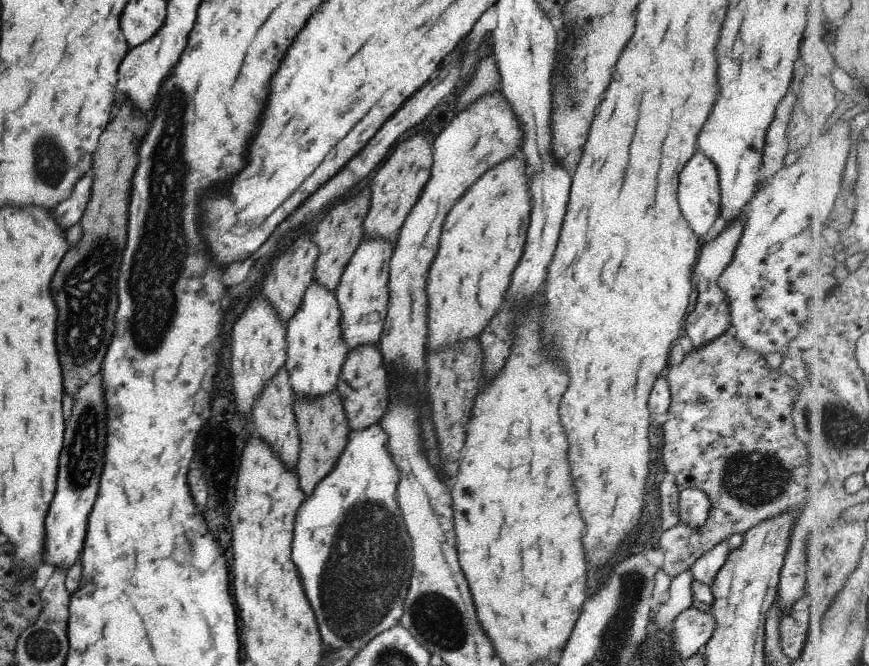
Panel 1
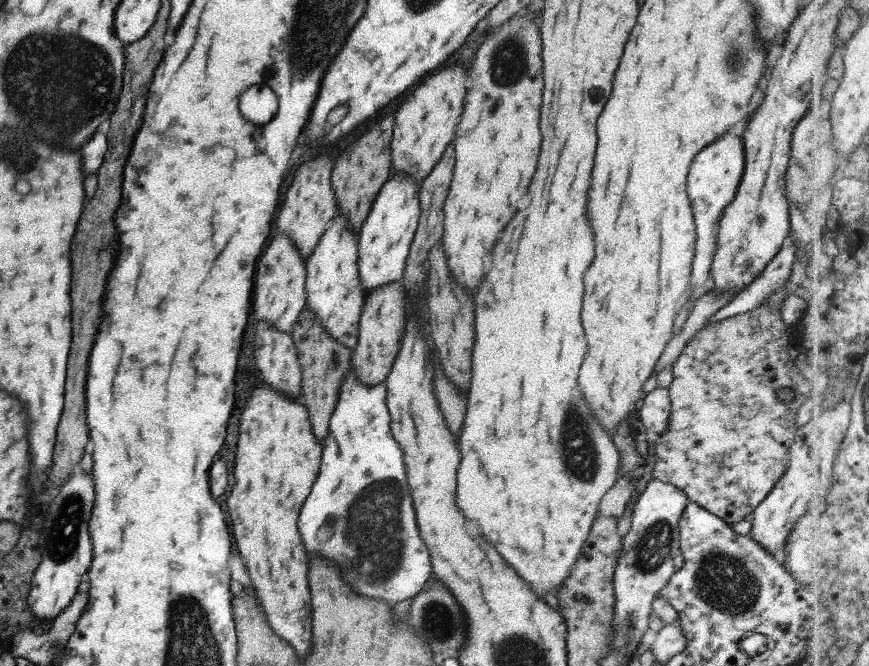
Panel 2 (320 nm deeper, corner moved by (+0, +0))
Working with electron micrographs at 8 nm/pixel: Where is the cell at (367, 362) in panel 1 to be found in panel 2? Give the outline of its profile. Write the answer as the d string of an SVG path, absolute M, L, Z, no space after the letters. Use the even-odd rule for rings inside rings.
M393 281L371 289L364 297L358 322L356 345L351 351L350 366L363 386L385 381L400 347L407 316L407 293L401 281Z

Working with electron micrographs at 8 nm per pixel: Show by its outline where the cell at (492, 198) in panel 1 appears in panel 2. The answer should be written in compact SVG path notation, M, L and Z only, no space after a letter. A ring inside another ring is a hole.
M529 8L513 15L508 18L502 25L495 27L487 36L485 40L481 42L479 50L475 52L475 58L473 58L473 64L471 64L471 72L469 72L469 78L471 78L471 86L467 88L467 94L463 101L463 110L458 120L454 137L452 138L453 154L455 154L455 166L453 166L453 178L451 178L451 188L449 188L449 194L445 198L445 206L443 206L443 244L445 256L447 256L447 266L451 270L451 274L455 276L455 280L469 288L469 292L473 294L478 287L479 278L483 276L483 270L486 270L487 266L483 268L483 256L491 250L491 246L495 244L499 232L503 230L503 226L509 222L511 214L515 214L517 210L517 204L519 200L523 200L525 196L525 190L527 190L527 184L531 180L531 174L535 172L535 160L537 160L537 152L539 152L539 128L537 128L537 122L539 122L539 104L541 104L541 40L539 40L539 32L537 32L537 26L535 26L535 20L531 14L529 14Z

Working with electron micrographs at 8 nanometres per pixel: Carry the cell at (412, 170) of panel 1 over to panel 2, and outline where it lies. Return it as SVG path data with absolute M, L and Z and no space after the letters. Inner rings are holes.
M447 66L441 68L433 74L429 74L423 84L415 86L409 94L409 98L405 98L405 102L395 110L394 125L392 126L392 138L390 140L390 163L391 172L403 171L411 175L418 183L421 182L429 171L437 164L443 151L452 142L454 132L460 119L461 106L465 98L465 72L461 70L461 66Z

